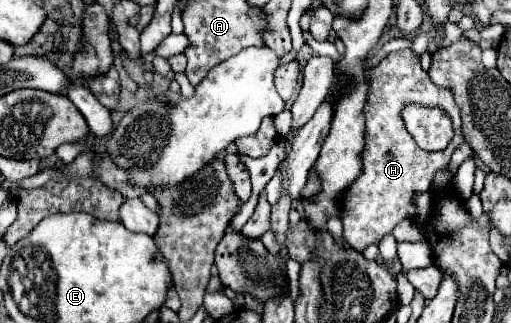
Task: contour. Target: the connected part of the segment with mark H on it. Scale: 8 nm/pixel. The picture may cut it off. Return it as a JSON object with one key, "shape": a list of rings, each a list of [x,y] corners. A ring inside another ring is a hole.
{"shape":[[[409,48],[387,54],[371,70],[371,90],[365,104],[365,150],[363,150],[363,176],[355,180],[343,200],[343,234],[349,248],[363,252],[369,244],[379,244],[383,236],[393,234],[395,226],[403,220],[417,218],[417,208],[413,198],[417,194],[429,192],[435,174],[447,168],[451,154],[463,144],[461,136],[461,116],[453,102],[453,94],[445,88],[437,88],[425,70],[421,70],[419,60]],[[419,104],[427,108],[441,108],[449,112],[453,122],[453,140],[445,150],[427,152],[417,146],[413,136],[407,132],[405,122],[399,112],[405,106]]]}

